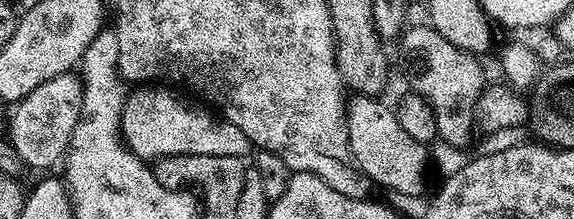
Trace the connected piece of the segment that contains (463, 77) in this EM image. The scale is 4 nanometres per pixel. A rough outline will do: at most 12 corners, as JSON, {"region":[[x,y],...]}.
{"region":[[430,25],[402,32],[435,134],[469,148],[483,67]]}

